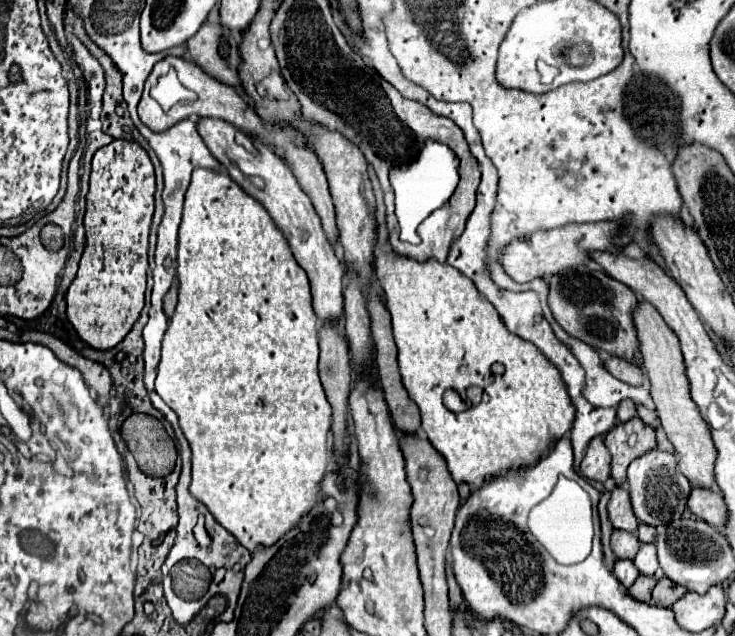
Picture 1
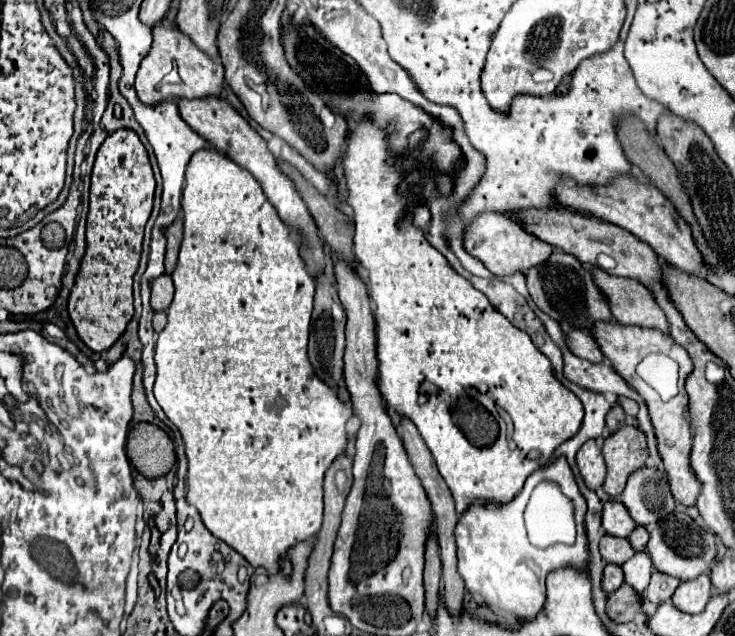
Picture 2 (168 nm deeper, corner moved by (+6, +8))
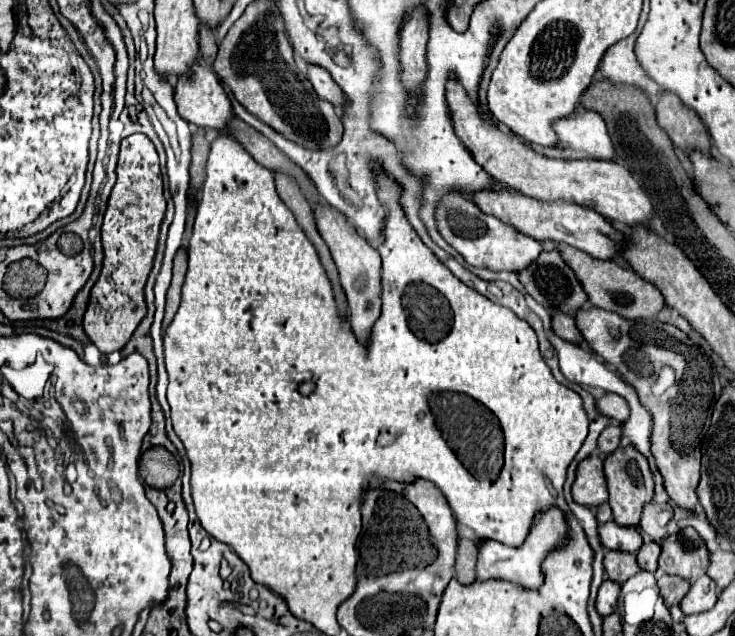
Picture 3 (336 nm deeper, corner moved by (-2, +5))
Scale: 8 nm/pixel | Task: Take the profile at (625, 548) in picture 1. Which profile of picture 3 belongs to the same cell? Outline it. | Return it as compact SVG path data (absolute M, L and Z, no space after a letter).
M608 550L604 556L604 570L606 570L606 580L618 584L624 584L628 578L640 572L634 554L616 554L612 550Z

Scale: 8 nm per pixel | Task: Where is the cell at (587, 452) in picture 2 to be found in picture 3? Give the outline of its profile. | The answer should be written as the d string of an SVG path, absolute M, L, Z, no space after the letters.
M598 456L586 458L578 464L576 480L572 484L572 498L574 502L596 508L608 500L608 490L604 486L604 468Z

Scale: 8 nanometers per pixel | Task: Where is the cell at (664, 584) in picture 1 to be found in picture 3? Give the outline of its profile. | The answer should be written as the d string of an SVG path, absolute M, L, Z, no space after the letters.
M662 574L658 578L658 588L660 588L660 594L664 598L664 604L670 608L674 604L680 604L680 600L688 594L690 582L684 578L678 578L678 576Z

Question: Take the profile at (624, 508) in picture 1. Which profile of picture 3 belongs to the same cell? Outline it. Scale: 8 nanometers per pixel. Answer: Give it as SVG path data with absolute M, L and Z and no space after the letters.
M612 520L598 526L598 536L606 550L620 550L620 552L636 554L638 548L642 546L642 538L638 530L620 530L620 526L616 526L616 522Z

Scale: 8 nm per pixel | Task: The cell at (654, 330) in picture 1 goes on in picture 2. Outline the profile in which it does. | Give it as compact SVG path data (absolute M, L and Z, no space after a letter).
M594 269L594 279L598 287L608 297L612 315L622 325L638 325L658 329L660 333L668 335L668 321L664 311L658 307L654 295L642 287L636 279L616 277L602 269Z

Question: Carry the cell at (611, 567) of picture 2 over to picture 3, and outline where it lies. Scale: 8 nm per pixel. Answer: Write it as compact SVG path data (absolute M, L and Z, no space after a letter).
M604 580L598 590L598 596L596 596L596 612L602 618L616 612L616 594L620 594L620 584Z

